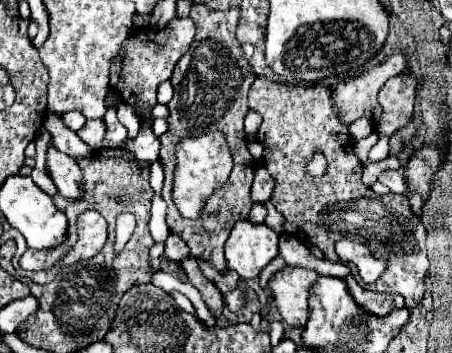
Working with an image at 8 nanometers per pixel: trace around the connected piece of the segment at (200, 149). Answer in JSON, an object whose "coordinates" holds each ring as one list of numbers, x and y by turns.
{"coordinates":[[210,131,198,137,186,137,176,147,176,171,172,183,172,201,182,217,196,219,204,201,221,187,234,167,234,159,226,137,220,131]]}

